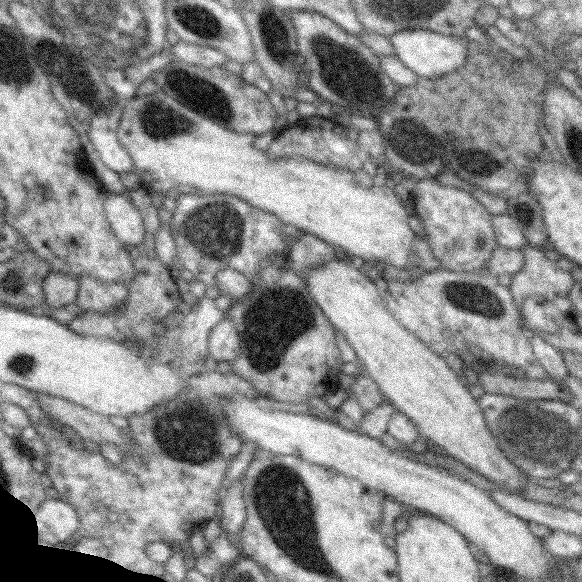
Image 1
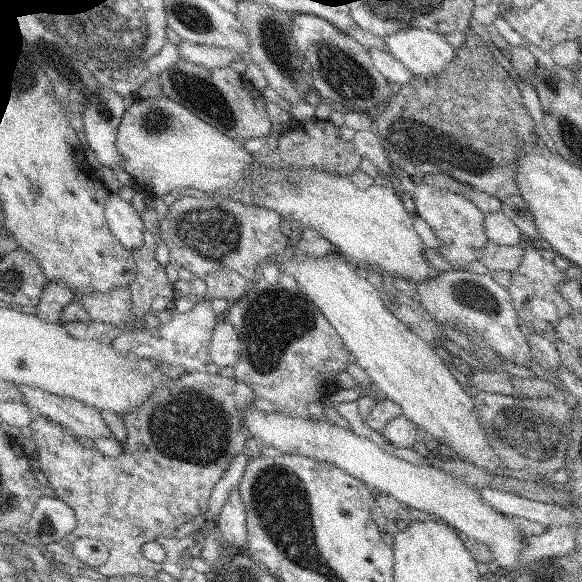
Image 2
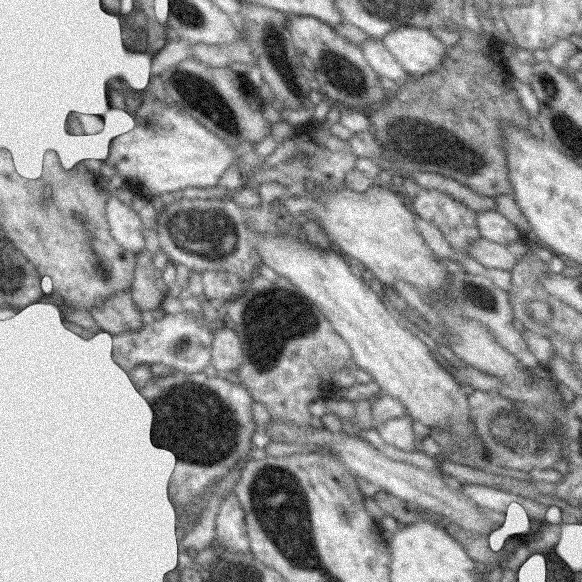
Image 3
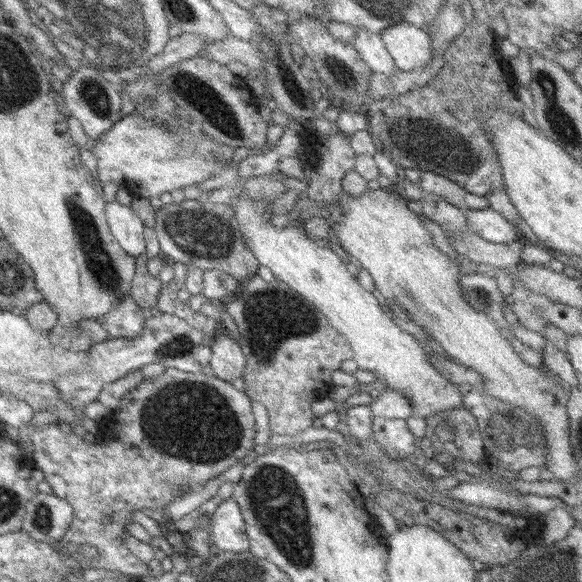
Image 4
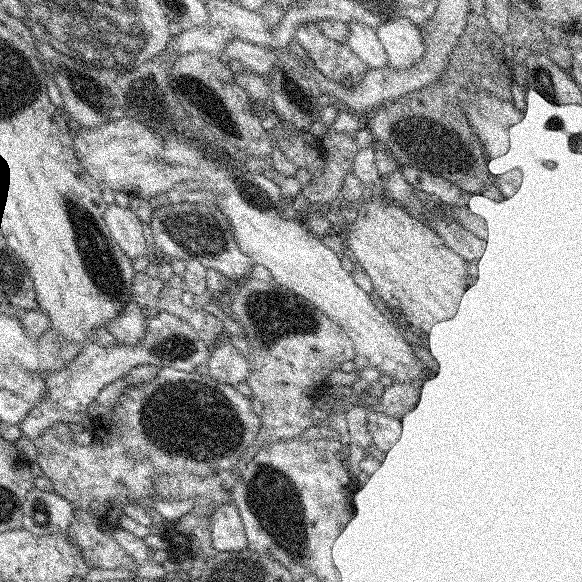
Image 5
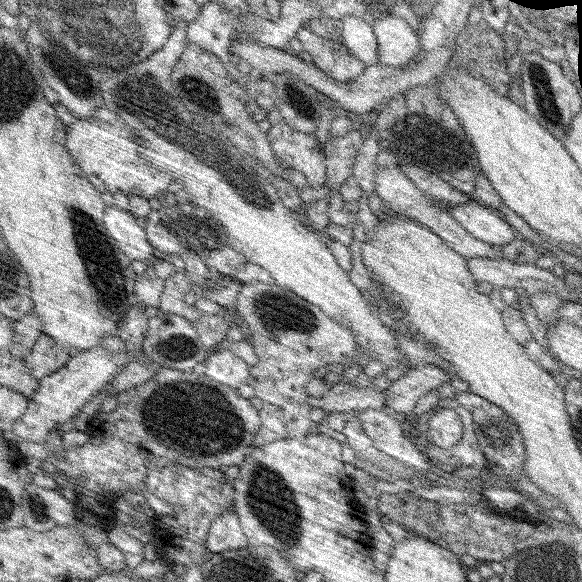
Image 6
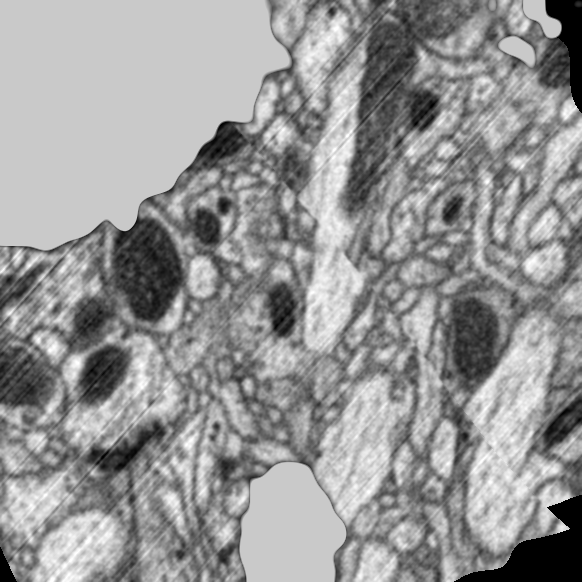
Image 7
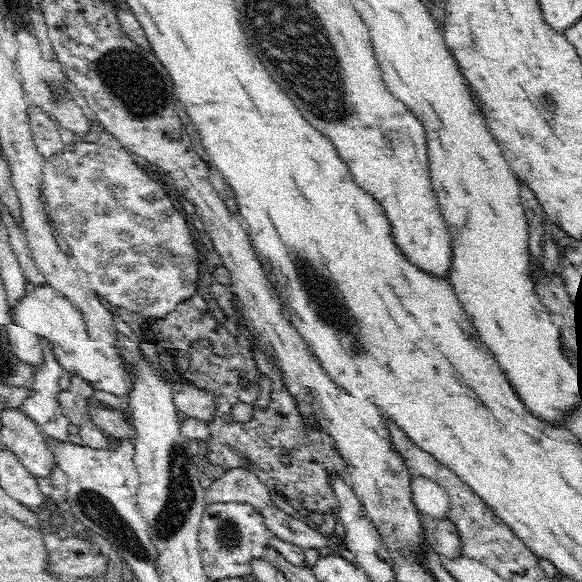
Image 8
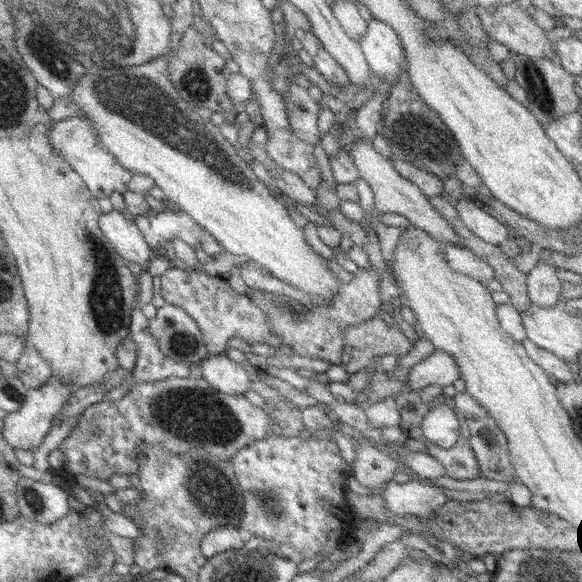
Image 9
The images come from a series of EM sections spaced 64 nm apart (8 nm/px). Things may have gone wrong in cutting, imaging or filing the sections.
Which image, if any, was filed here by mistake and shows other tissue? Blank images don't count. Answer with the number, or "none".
8

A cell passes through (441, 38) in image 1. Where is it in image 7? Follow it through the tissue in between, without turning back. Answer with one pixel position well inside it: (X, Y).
(548, 263)

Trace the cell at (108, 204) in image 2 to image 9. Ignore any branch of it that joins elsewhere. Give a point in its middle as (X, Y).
(123, 235)

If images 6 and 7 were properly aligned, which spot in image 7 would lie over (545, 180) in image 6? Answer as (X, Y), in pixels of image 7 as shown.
(510, 486)

